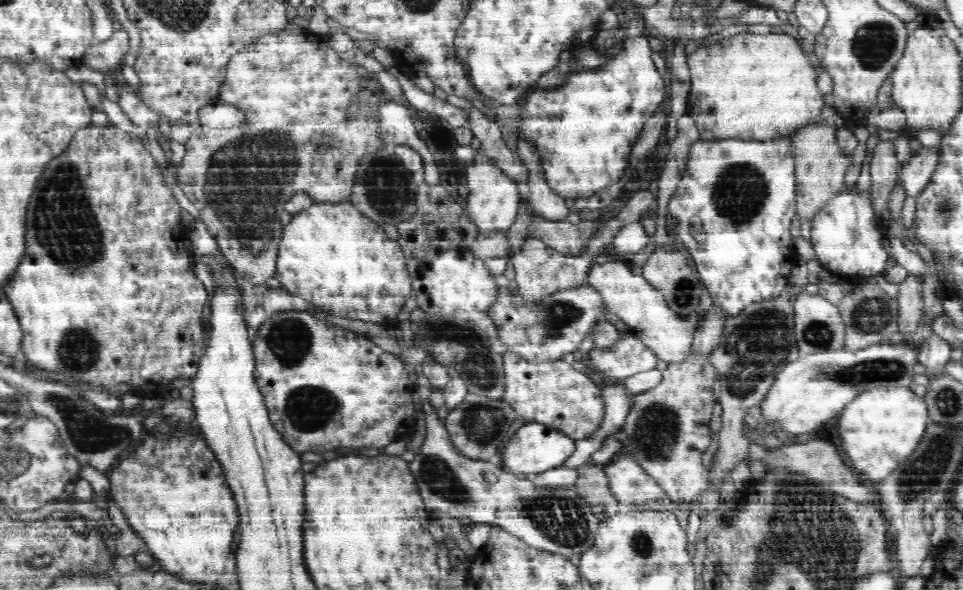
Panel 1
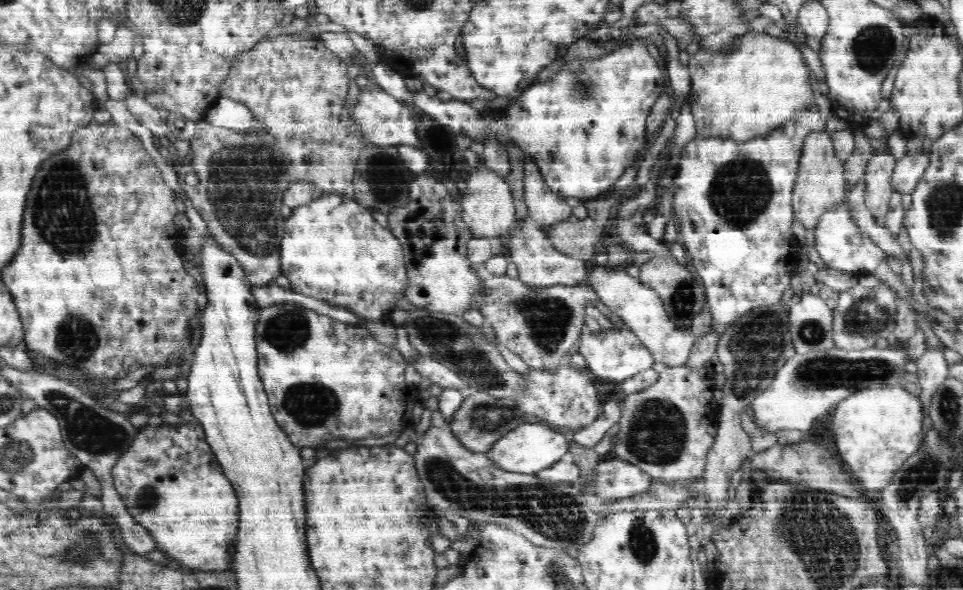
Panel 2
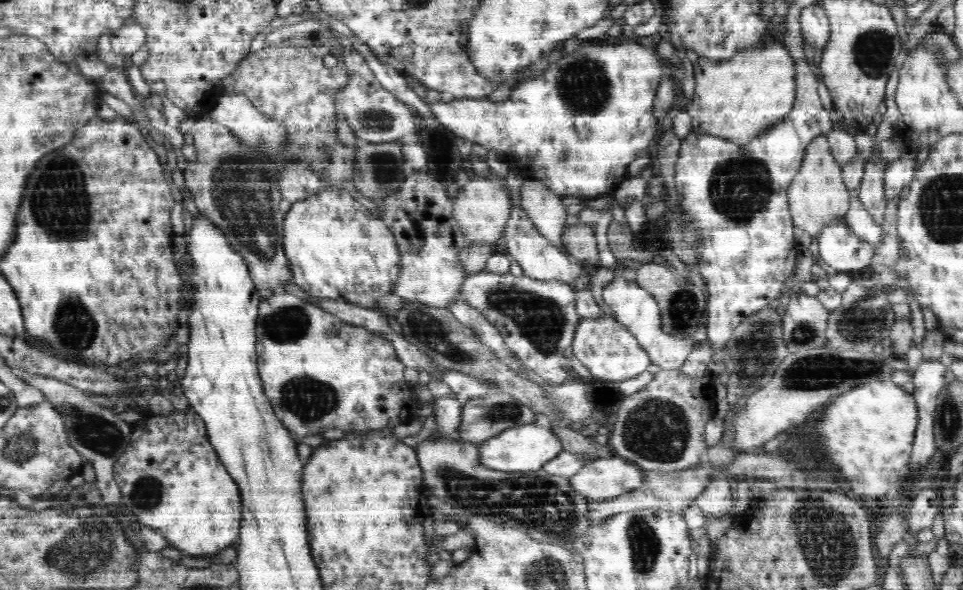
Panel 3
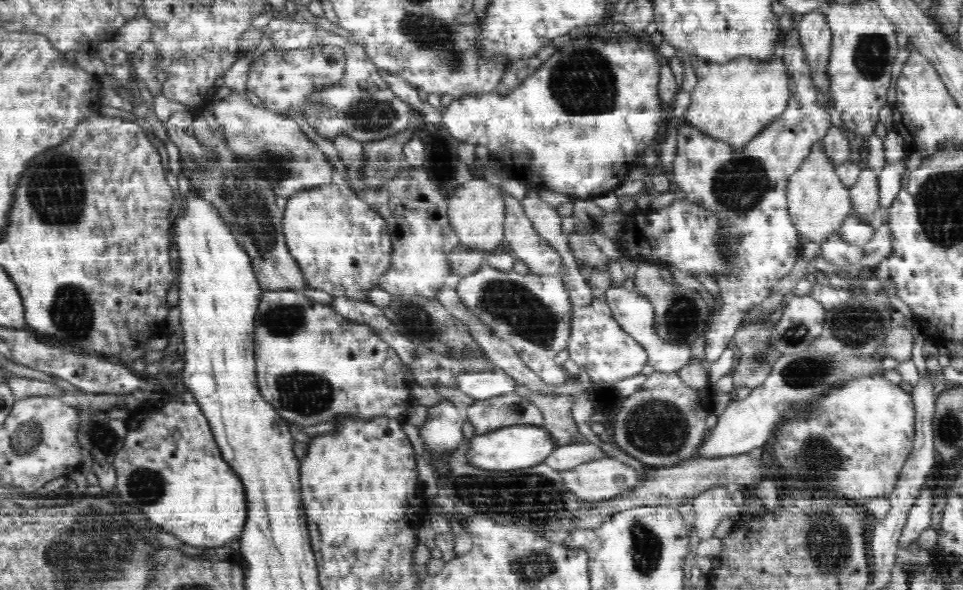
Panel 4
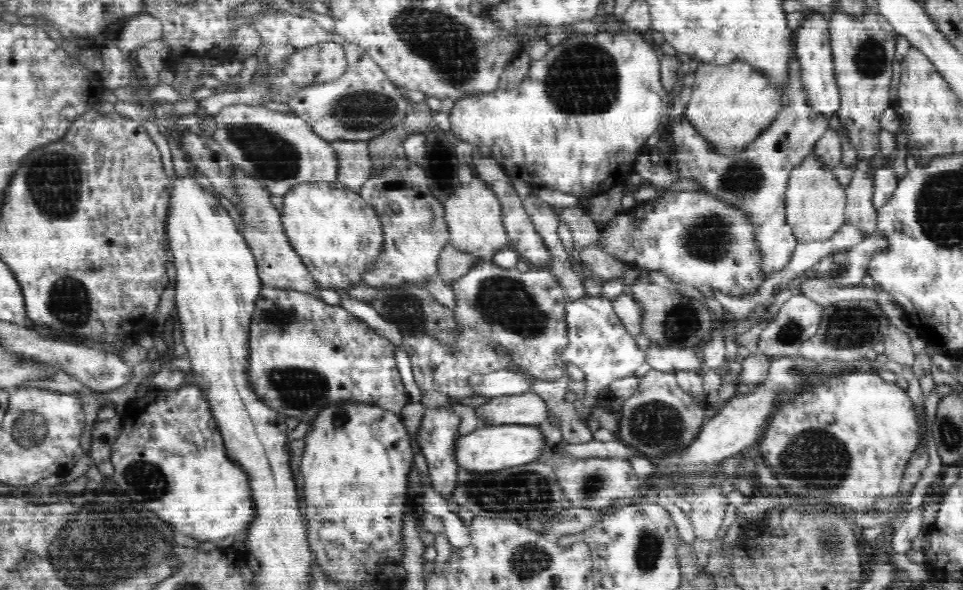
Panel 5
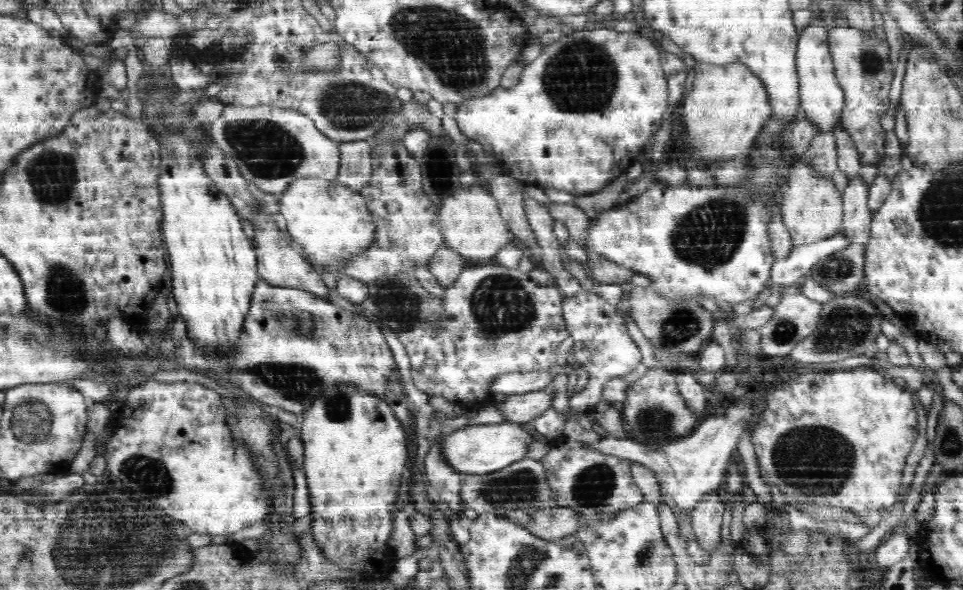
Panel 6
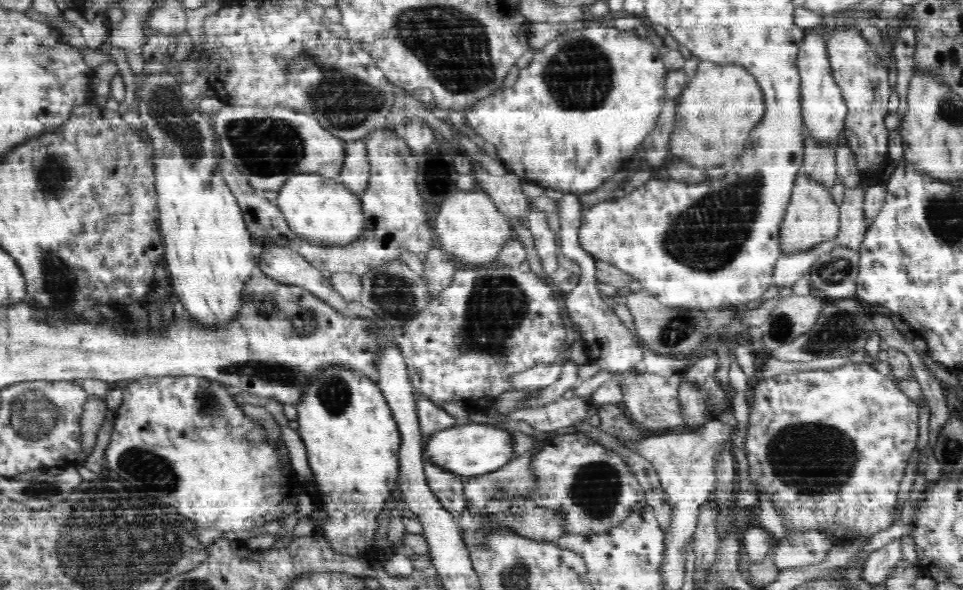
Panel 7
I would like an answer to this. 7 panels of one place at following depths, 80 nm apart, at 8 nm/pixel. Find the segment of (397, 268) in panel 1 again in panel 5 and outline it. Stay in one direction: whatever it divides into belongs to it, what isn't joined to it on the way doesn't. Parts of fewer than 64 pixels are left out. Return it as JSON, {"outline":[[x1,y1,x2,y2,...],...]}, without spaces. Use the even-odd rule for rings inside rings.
{"outline":[[302,182,283,196,281,221,293,250,302,259,307,271,315,278,320,289,331,288,346,293,348,286,360,284,361,272,367,269,381,251,383,236,380,218,360,193,340,182]]}

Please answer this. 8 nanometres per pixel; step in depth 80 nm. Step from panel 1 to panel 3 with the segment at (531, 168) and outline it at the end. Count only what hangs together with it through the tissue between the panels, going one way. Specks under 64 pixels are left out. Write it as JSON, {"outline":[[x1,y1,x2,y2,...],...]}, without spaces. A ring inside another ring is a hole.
{"outline":[[526,178,522,183,520,207,528,213,538,232,567,254,561,241,563,228,567,225,566,201,550,191,542,181]]}

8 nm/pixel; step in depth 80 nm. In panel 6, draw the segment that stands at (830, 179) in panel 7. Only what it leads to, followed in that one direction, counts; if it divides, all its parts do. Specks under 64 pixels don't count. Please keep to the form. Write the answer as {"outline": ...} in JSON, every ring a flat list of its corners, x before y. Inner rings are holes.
{"outline":[[820,132,810,142,810,148,804,152,802,160,808,161,812,169,822,173,822,178,830,178,838,170,838,154,836,153,834,133]]}

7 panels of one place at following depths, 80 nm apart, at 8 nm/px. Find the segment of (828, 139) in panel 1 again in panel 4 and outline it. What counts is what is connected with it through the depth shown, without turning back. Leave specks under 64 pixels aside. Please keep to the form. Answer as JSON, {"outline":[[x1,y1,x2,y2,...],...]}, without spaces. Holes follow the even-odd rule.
{"outline":[[818,141,788,181,786,196,790,219,796,232,812,242,821,243,838,231,852,211,849,188,838,178,835,168,824,152,822,141]]}

